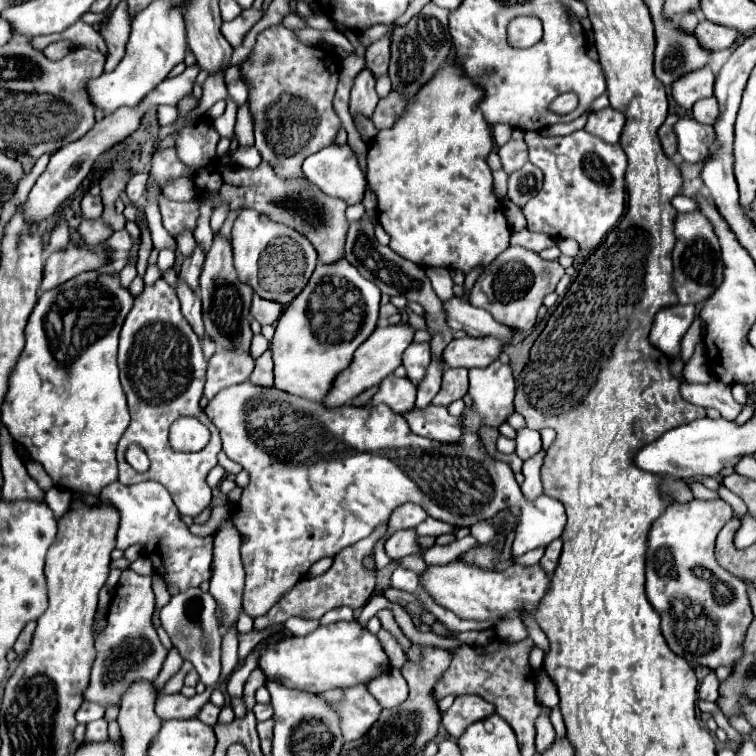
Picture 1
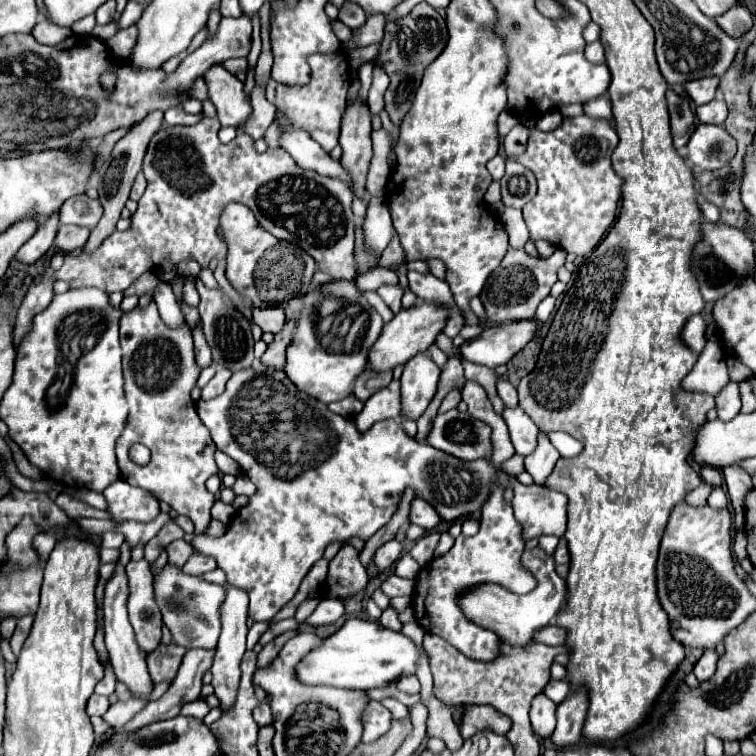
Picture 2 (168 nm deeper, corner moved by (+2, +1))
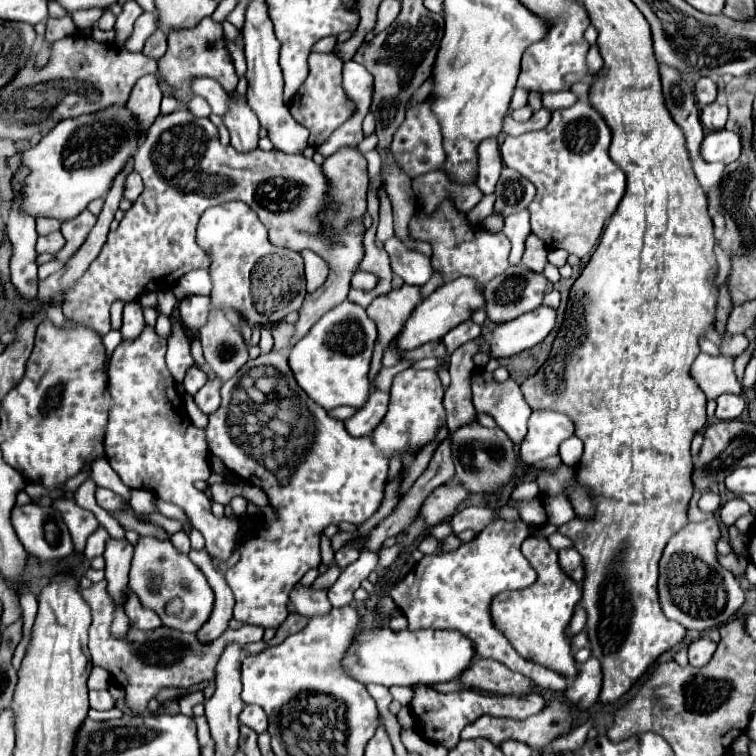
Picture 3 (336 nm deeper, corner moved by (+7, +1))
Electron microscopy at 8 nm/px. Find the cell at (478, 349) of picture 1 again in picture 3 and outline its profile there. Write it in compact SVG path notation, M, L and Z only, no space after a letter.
M541 305L513 321L497 325L491 335L491 355L497 359L509 357L541 343L555 327L555 321L557 311L553 307Z

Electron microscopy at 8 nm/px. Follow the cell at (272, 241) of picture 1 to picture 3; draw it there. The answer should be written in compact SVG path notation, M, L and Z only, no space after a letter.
M229 201L207 209L197 225L197 245L211 259L209 275L213 289L209 297L213 309L237 311L253 325L267 325L301 307L307 295L301 255L273 245L265 225L245 203Z

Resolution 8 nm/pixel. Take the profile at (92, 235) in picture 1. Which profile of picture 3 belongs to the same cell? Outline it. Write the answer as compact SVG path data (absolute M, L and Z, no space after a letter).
M55 231L51 235L37 239L37 253L57 253L63 245L65 245L65 239L61 231Z

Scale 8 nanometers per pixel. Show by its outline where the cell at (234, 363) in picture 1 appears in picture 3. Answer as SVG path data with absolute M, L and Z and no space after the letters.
M219 379L207 381L205 387L195 395L195 403L197 403L197 407L199 407L205 415L211 415L211 413L217 411L217 407L221 405L219 387L221 387L221 381L219 381Z

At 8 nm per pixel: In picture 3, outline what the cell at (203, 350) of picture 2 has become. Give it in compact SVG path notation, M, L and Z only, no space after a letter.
M197 365L191 367L183 379L183 387L185 387L185 393L189 395L195 395L207 381L207 373L203 369L199 369Z

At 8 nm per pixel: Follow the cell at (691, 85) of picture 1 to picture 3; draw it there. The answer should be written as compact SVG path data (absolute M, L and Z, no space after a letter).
M701 77L701 79L695 83L695 97L697 97L697 103L699 103L701 107L713 103L715 97L717 97L717 85L715 85L709 77Z

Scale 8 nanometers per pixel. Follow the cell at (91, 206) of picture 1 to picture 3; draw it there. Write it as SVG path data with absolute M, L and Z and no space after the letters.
M85 209L85 211L83 211L81 215L77 215L75 219L69 219L69 221L63 223L61 233L63 233L63 237L65 237L65 247L61 247L59 253L55 253L55 259L57 259L57 261L69 259L69 257L83 245L83 241L87 239L89 231L91 231L93 225L95 225L95 219L97 219L97 217L95 217L91 211Z

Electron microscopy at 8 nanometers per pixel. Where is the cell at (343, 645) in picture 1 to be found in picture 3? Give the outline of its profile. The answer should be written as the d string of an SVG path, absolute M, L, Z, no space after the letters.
M381 627L375 631L363 631L359 639L353 639L345 655L345 671L361 681L361 683L379 683L385 687L393 685L433 685L455 681L461 671L469 669L475 657L475 647L469 637L461 635L453 629L423 629L423 631L393 631L389 627Z

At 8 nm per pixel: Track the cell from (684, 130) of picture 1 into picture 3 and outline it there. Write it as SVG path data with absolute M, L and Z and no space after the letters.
M727 129L707 133L701 145L701 155L705 161L733 163L741 155L741 139L737 133Z

